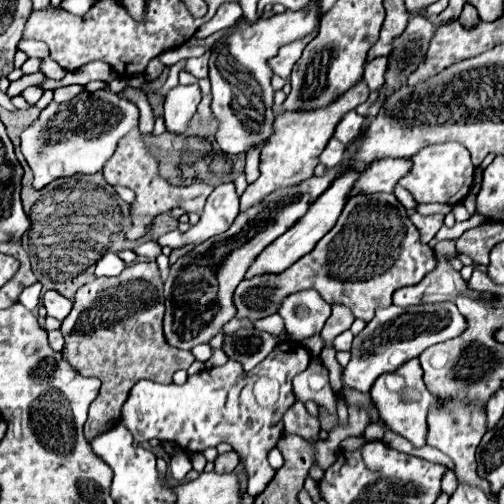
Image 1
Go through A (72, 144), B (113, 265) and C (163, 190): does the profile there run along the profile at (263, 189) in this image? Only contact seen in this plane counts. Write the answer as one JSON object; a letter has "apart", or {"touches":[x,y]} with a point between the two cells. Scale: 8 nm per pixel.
{"A":"apart","B":"apart","C":"apart"}

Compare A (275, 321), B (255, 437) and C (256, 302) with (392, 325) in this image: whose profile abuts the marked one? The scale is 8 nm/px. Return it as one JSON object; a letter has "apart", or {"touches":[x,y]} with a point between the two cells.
{"A":"apart","B":"apart","C":{"touches":[378,308]}}

